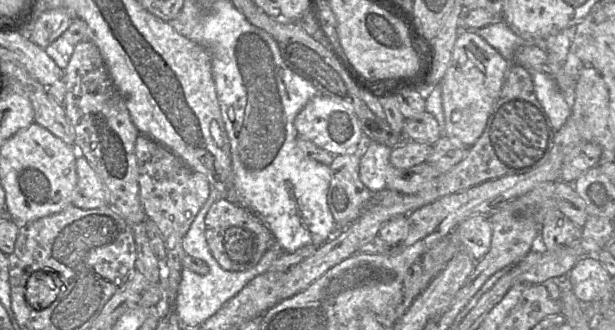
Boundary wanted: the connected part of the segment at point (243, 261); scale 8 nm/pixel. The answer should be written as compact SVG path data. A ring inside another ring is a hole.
M226 199L215 202L207 212L205 237L212 255L227 271L245 271L256 266L263 255L276 244L269 227L257 214L246 206Z

